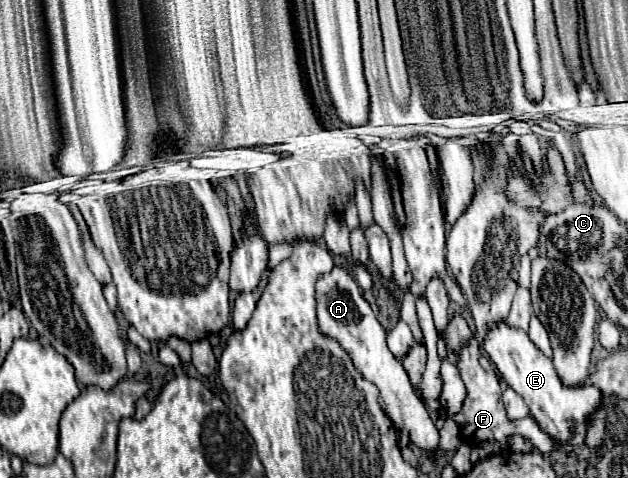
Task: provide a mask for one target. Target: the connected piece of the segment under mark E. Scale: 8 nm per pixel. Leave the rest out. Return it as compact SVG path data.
M496 321L488 327L482 339L482 349L488 353L490 361L504 377L506 385L512 387L526 401L526 405L530 407L530 415L538 421L538 425L558 441L570 439L572 423L586 421L602 399L602 393L596 387L562 387L552 361L544 357L544 353L530 341L524 329L508 327L506 321Z

